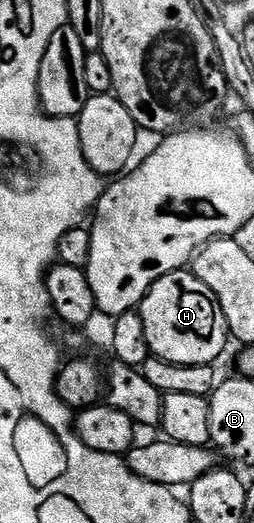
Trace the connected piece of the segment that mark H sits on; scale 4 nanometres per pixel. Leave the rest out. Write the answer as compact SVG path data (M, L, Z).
M187 269L175 270L158 279L140 303L138 313L142 316L142 324L146 324L149 351L170 364L211 366L230 343L222 308L212 297L210 288Z

